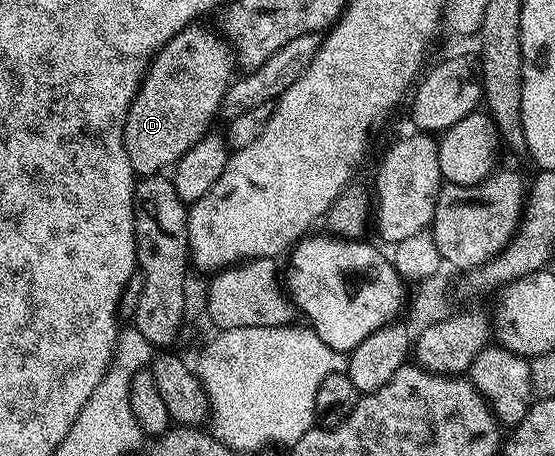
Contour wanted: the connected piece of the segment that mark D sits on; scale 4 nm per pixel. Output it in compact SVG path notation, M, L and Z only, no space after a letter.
M194 24L187 28L183 28L160 50L160 52L158 52L156 56L153 57L153 62L149 66L149 71L145 74L145 78L141 82L141 88L137 91L135 100L127 112L127 120L125 121L125 147L127 148L127 156L133 165L134 175L148 176L150 174L160 174L176 166L178 160L187 153L199 139L210 133L212 126L209 125L212 124L213 117L215 117L216 114L219 114L219 111L221 110L221 101L225 98L227 88L235 81L235 73L233 74L233 70L236 71L238 69L238 64L233 53L233 48L229 44L229 39L224 36L218 36L216 33L213 35L207 27L201 25L205 24Z

